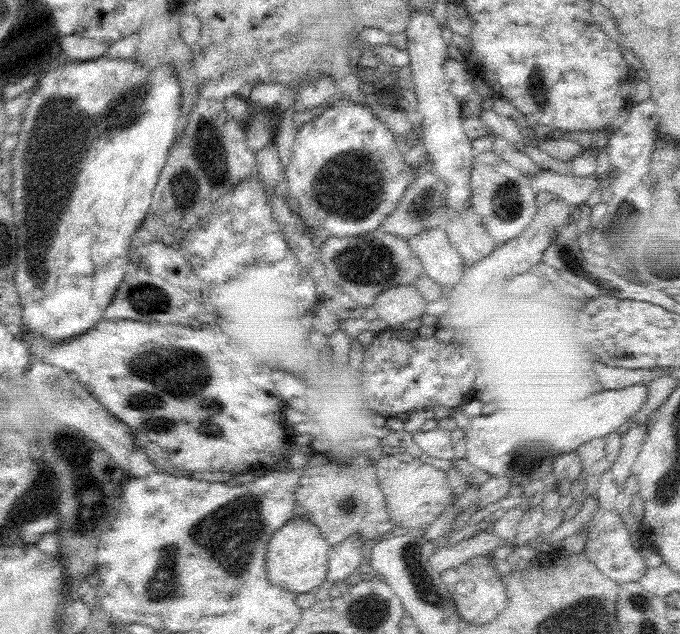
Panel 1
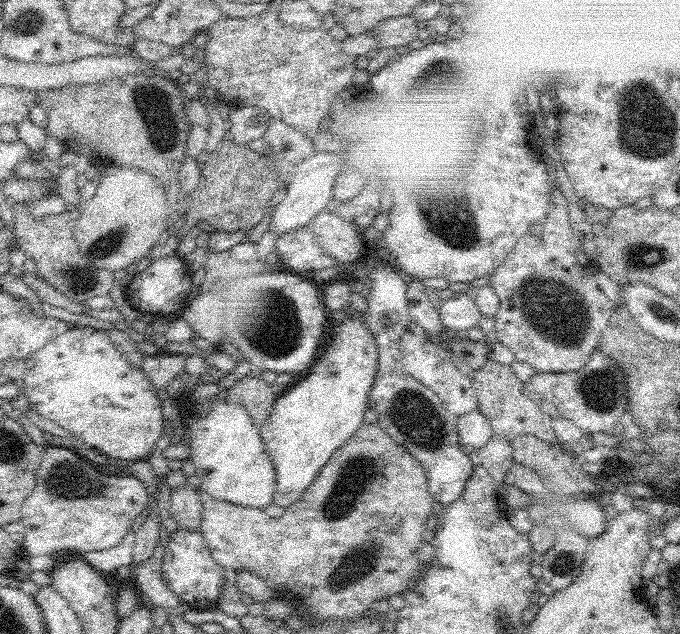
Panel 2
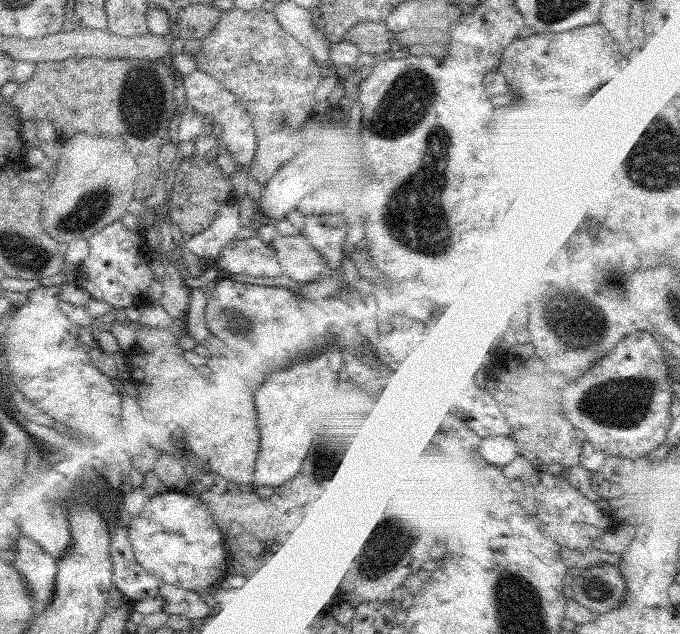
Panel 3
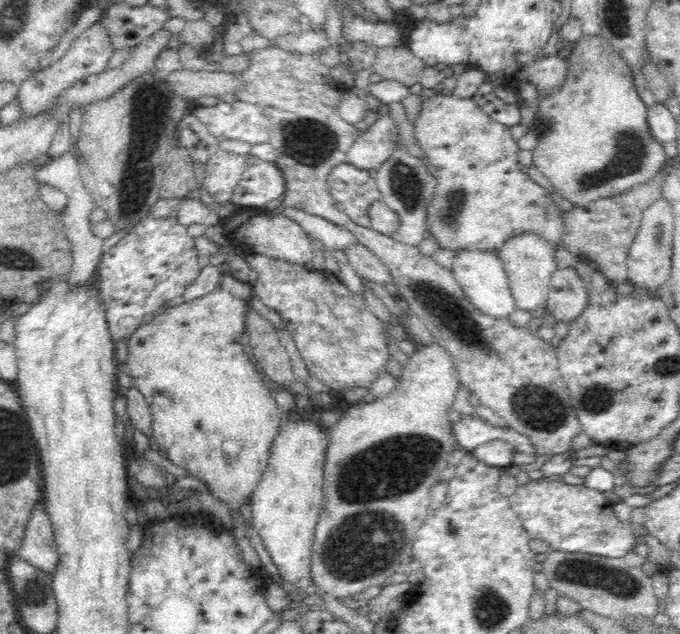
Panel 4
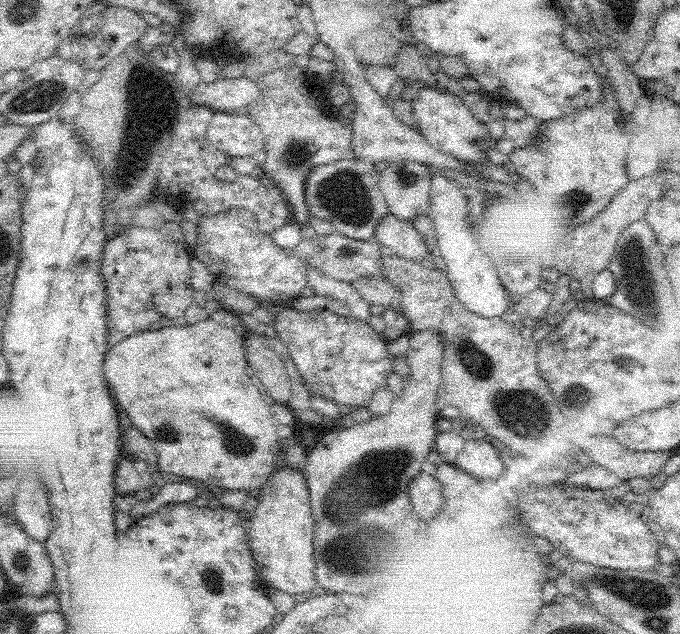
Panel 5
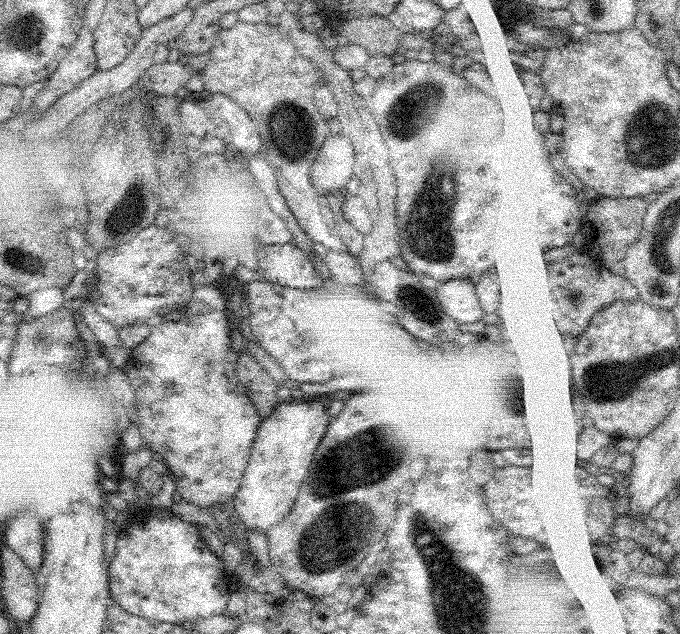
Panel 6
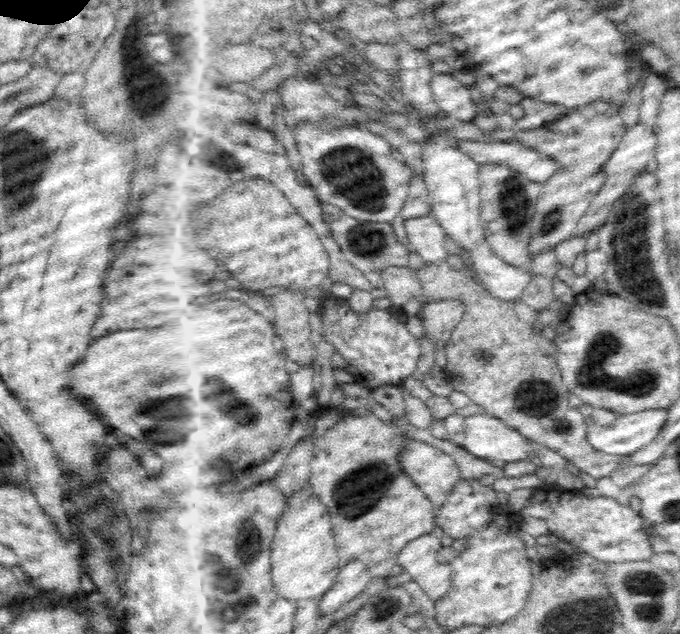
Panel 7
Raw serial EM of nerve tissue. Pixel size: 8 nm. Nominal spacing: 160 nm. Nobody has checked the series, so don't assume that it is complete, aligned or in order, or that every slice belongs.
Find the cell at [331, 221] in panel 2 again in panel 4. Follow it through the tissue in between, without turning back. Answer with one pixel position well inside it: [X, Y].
[366, 264]

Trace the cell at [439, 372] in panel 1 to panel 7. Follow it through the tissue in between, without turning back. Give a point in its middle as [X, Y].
[377, 349]

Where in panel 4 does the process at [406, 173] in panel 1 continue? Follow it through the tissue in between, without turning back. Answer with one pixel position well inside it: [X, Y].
[353, 188]

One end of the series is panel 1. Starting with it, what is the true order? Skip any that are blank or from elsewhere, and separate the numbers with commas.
1, 7, 5, 4, 6, 3, 2

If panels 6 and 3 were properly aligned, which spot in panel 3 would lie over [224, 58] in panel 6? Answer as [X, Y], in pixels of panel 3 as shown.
[236, 47]

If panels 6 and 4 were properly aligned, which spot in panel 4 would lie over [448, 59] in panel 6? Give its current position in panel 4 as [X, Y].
[463, 87]

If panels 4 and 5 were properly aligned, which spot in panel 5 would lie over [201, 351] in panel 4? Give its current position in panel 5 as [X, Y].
[198, 377]

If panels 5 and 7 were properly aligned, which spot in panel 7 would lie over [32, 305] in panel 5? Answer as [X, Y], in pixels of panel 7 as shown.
[15, 313]

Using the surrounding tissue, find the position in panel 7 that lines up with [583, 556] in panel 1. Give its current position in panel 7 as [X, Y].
[596, 548]

